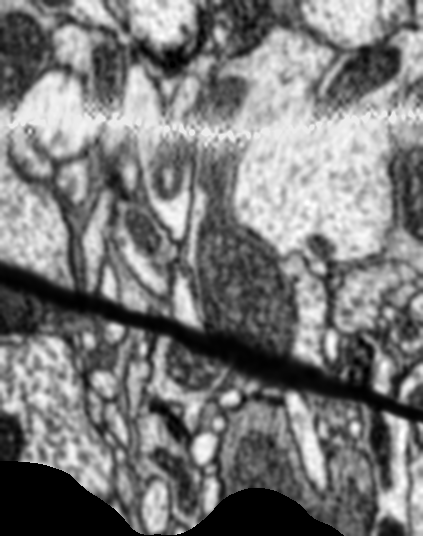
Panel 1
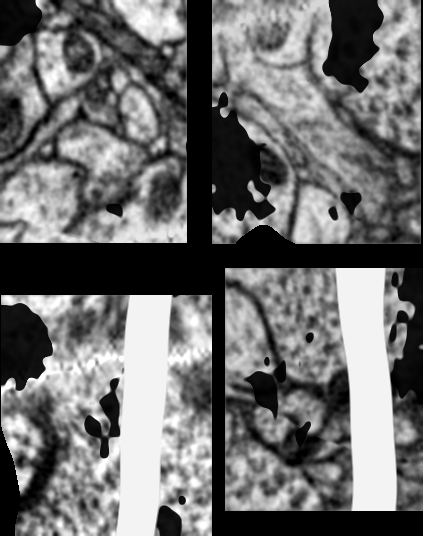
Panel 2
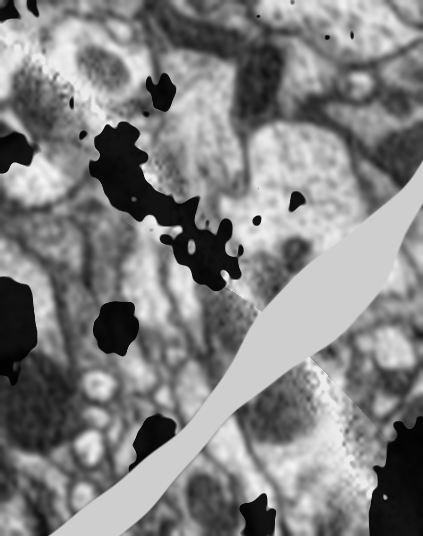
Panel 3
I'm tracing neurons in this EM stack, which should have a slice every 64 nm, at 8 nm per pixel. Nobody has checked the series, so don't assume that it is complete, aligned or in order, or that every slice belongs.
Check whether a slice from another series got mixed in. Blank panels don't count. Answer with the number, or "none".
2

